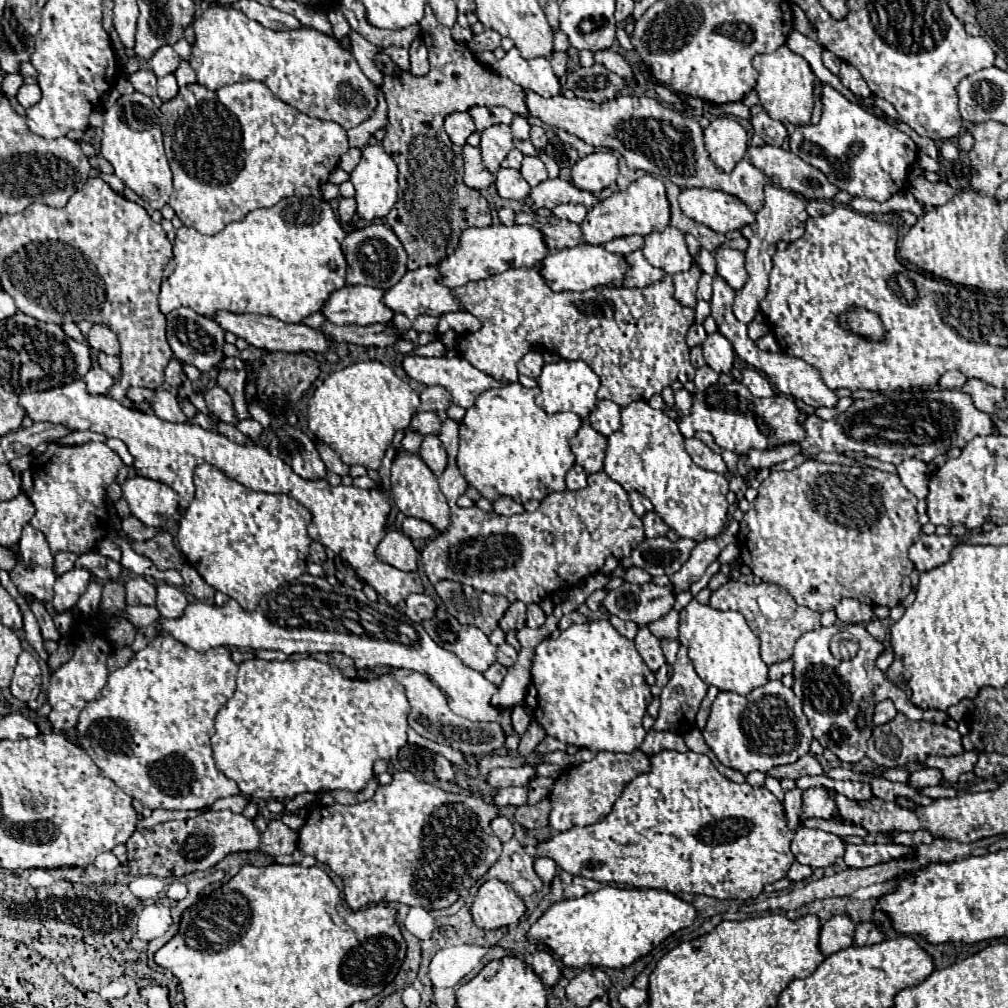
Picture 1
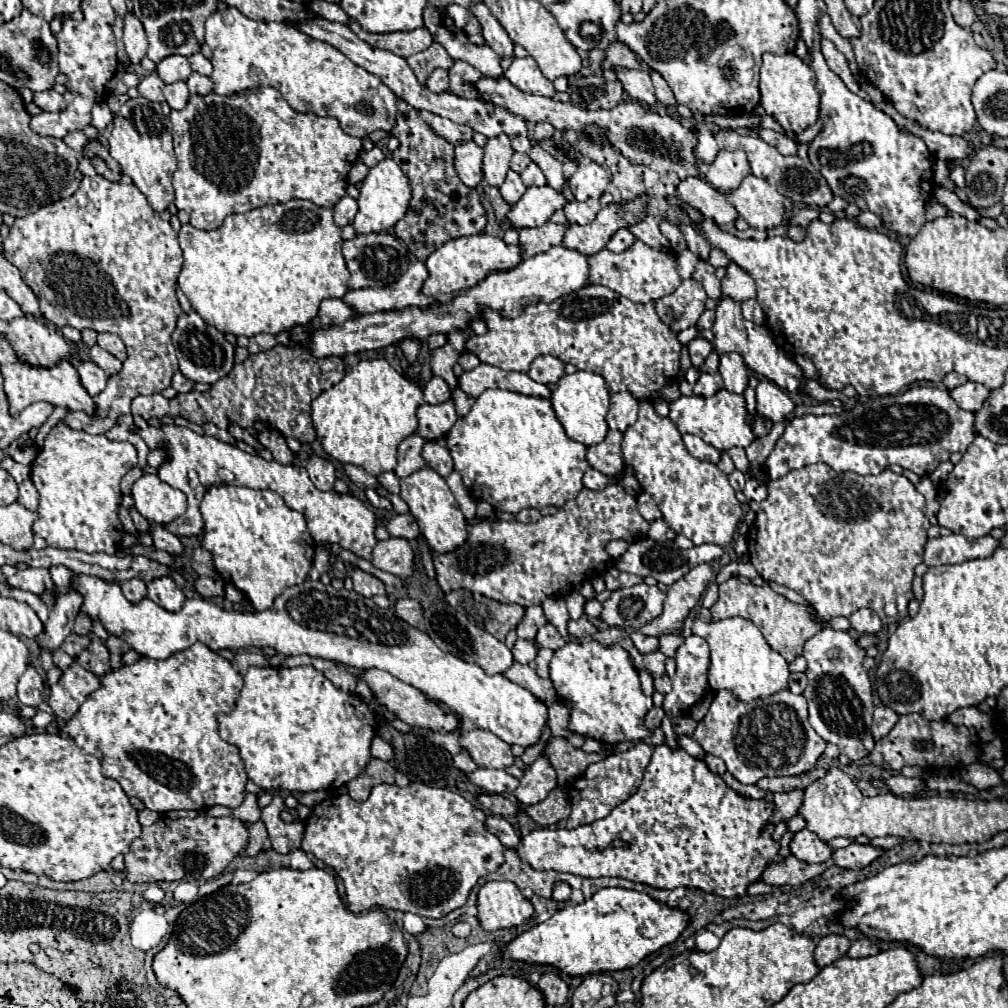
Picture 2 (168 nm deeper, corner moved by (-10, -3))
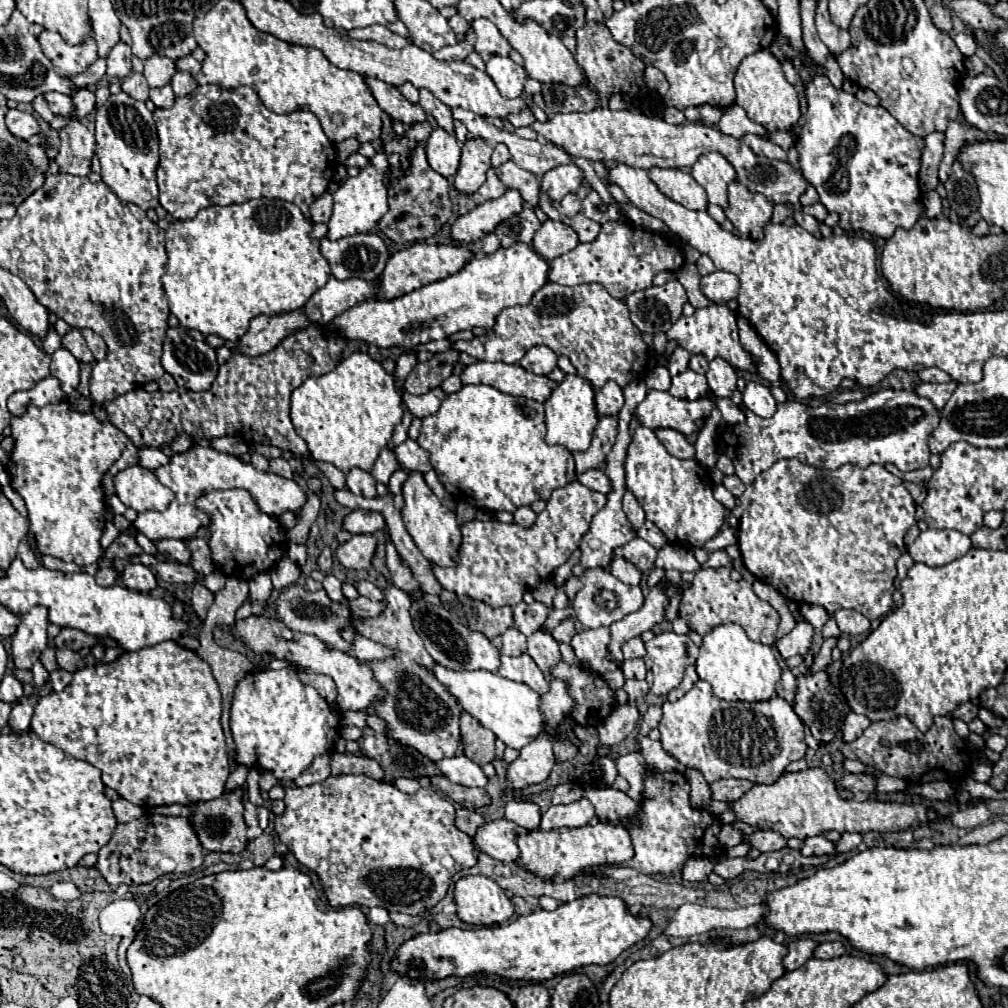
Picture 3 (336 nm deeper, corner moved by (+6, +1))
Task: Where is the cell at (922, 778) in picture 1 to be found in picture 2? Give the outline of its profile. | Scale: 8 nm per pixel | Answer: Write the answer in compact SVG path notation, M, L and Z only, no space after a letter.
M900 774L886 778L884 786L890 794L896 794L896 796L916 796L924 790L924 782L920 778L904 778Z

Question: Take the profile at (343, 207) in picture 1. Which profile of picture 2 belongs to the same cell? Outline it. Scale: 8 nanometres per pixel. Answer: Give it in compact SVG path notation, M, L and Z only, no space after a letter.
M344 196L344 198L334 206L334 222L336 222L338 226L348 226L348 224L354 220L356 212L358 212L356 200L350 198L350 196Z

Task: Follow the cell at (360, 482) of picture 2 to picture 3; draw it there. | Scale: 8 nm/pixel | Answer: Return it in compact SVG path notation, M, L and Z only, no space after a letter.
M352 468L346 474L346 486L352 494L358 494L358 496L364 496L364 498L376 496L376 480L372 478L370 472L364 472L360 468Z

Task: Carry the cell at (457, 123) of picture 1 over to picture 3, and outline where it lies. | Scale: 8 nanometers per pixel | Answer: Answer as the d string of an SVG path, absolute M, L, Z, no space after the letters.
M364 78L366 84L370 86L376 102L380 104L380 108L390 114L394 120L400 120L404 124L436 124L436 120L420 106L420 104L412 104L408 100L404 100L404 96L398 92L396 86L390 86L378 78Z

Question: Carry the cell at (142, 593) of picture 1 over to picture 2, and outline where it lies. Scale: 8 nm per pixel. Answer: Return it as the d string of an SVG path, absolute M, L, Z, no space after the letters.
M132 578L132 580L124 580L120 582L120 588L124 592L124 596L130 602L140 602L146 596L146 584L140 578Z

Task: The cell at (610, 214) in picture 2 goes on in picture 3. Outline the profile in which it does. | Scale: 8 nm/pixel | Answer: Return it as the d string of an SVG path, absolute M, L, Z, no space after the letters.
M546 220L542 228L536 232L532 246L536 248L536 252L540 252L540 256L544 256L546 260L552 260L574 250L578 242L580 242L578 234L574 232L572 226L564 224L562 220L558 222Z

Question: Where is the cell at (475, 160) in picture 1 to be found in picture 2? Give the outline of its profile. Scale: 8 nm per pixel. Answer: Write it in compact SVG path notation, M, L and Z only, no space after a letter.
M468 140L464 144L454 144L454 150L456 150L456 158L454 158L454 164L456 164L456 172L460 176L460 180L470 186L470 188L476 188L482 180L482 158L484 158L484 150Z

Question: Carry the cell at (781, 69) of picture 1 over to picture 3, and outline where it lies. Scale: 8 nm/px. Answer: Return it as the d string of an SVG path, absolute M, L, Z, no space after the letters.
M760 50L752 56L746 56L736 70L734 86L736 86L736 104L746 110L750 120L762 126L770 126L772 122L778 130L792 130L794 124L800 120L798 92L786 80L780 60L770 50Z

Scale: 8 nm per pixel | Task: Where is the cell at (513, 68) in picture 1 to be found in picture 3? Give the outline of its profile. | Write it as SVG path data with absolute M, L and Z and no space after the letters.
M494 56L490 62L486 62L486 72L504 98L524 96L524 84L528 80L528 74L508 56Z

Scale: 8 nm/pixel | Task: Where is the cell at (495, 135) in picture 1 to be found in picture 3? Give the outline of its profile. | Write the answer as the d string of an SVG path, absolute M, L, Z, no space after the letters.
M470 138L462 146L462 160L460 168L454 176L454 186L458 192L474 194L486 180L486 172L490 168L492 144L480 138Z

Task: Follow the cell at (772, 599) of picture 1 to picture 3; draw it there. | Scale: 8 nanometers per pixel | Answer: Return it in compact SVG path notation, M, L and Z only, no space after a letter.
M700 568L696 572L692 588L684 590L684 598L680 602L680 616L700 636L704 636L706 632L710 632L714 626L718 626L722 622L734 622L746 630L750 640L760 642L760 644L774 642L776 626L780 622L778 612L768 602L760 600L754 594L750 582L746 582L746 580L732 582L730 580L728 568Z

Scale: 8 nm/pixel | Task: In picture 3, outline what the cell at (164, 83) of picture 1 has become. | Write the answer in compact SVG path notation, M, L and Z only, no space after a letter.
M170 84L150 90L150 100L156 104L156 108L170 108L174 104L174 98L176 96L174 96Z

